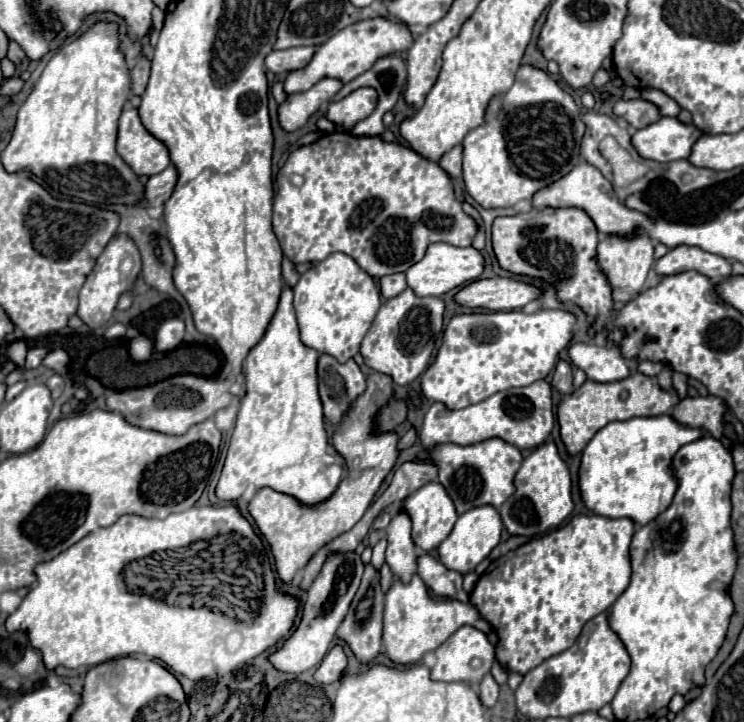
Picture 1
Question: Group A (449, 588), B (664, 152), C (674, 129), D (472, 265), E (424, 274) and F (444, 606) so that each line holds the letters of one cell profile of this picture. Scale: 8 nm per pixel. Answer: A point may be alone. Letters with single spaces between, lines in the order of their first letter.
A
B C
D E
F

